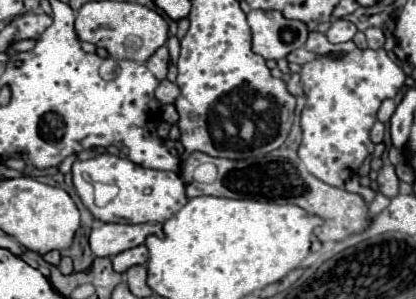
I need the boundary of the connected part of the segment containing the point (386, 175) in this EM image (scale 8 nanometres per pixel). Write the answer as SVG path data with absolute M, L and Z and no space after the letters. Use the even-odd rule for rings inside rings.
M383 164L383 168L379 170L377 182L379 182L379 192L383 192L389 198L397 196L397 192L399 192L399 178L395 174L395 166L393 164Z

